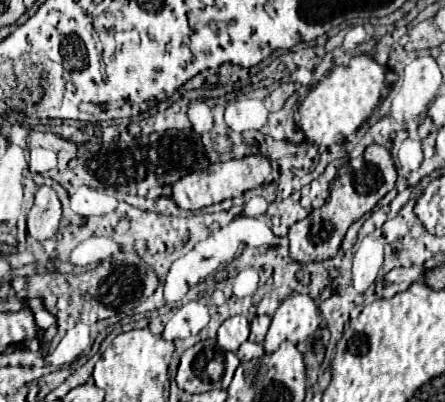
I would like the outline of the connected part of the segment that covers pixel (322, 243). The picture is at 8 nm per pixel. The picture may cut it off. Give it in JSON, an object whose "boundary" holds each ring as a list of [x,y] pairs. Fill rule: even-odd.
{"boundary":[[[368,146],[360,158],[350,160],[346,166],[338,170],[338,176],[334,180],[326,204],[290,228],[288,232],[290,256],[300,264],[324,262],[334,258],[340,250],[340,244],[350,224],[362,218],[366,212],[370,212],[394,188],[394,184],[396,184],[396,166],[390,150],[384,146]]]}

